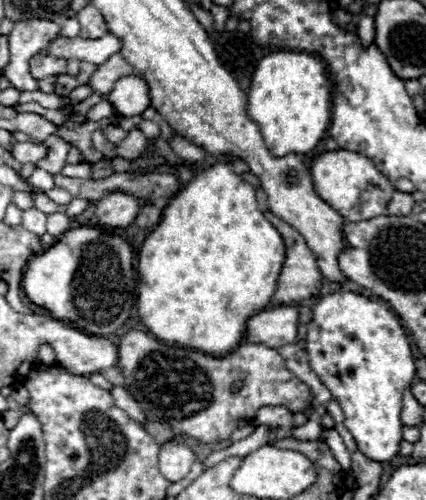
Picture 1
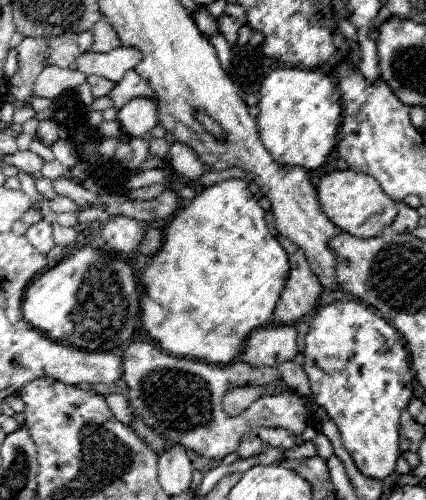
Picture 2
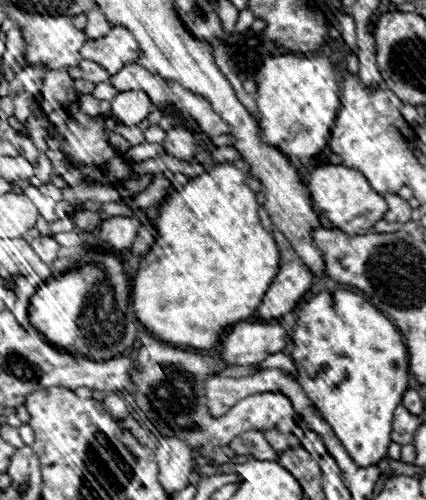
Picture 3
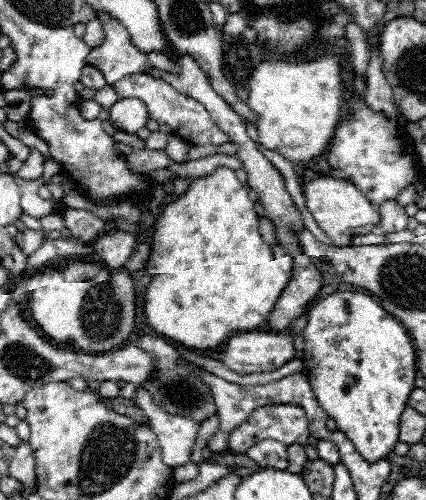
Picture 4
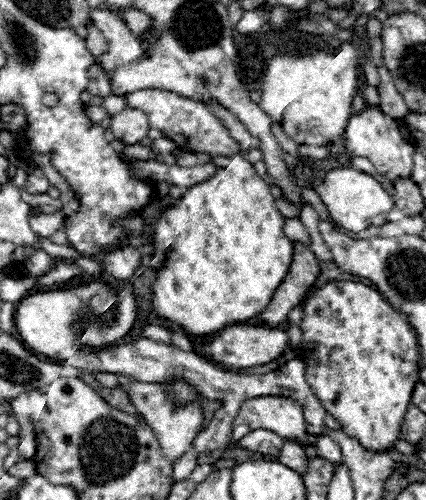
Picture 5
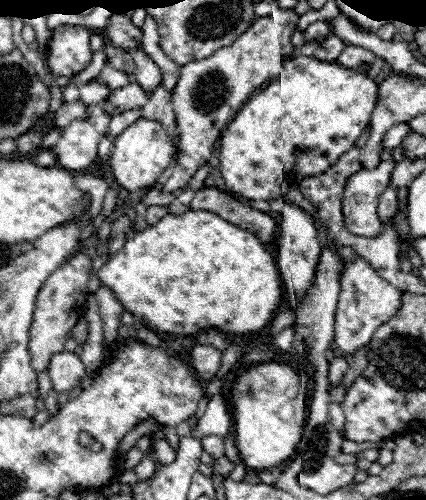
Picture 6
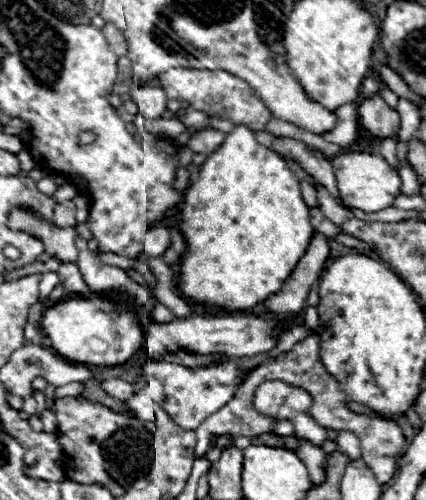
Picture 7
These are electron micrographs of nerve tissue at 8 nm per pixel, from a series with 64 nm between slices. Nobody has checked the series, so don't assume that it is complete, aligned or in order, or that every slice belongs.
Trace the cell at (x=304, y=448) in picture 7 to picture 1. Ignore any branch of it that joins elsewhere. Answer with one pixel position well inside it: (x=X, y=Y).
(x=277, y=417)

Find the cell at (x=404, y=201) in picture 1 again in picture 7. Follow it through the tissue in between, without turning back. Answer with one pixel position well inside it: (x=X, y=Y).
(x=419, y=158)

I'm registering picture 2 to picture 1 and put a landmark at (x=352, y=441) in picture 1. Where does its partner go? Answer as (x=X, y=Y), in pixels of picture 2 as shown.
(x=350, y=461)

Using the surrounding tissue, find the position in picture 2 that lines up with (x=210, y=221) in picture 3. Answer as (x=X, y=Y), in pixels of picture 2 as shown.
(x=218, y=232)

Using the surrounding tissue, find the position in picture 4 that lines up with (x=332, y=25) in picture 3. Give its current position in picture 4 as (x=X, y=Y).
(x=333, y=34)

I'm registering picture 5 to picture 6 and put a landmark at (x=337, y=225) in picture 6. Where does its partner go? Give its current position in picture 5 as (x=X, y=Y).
(x=250, y=390)

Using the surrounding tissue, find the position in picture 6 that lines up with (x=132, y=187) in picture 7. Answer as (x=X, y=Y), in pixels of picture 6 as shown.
(x=136, y=389)

